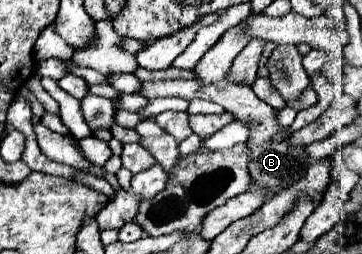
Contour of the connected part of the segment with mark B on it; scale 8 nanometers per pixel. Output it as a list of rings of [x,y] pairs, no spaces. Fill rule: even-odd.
[[[159,80],[159,82],[143,82],[141,94],[149,100],[153,98],[167,98],[167,96],[179,96],[185,100],[193,100],[193,98],[201,98],[201,100],[209,100],[209,102],[217,102],[225,108],[225,112],[231,112],[235,120],[243,122],[249,126],[251,134],[247,140],[247,148],[249,148],[249,176],[251,182],[255,186],[259,186],[261,190],[267,190],[271,194],[277,194],[289,186],[293,186],[297,180],[301,180],[309,168],[309,160],[307,160],[307,152],[303,146],[291,146],[289,144],[289,126],[281,126],[277,122],[277,110],[271,108],[269,104],[265,104],[263,100],[259,100],[255,96],[255,92],[249,86],[243,84],[235,84],[229,80],[221,80],[217,84],[201,84],[199,80]],[[273,136],[283,136],[281,142],[273,142]]]

